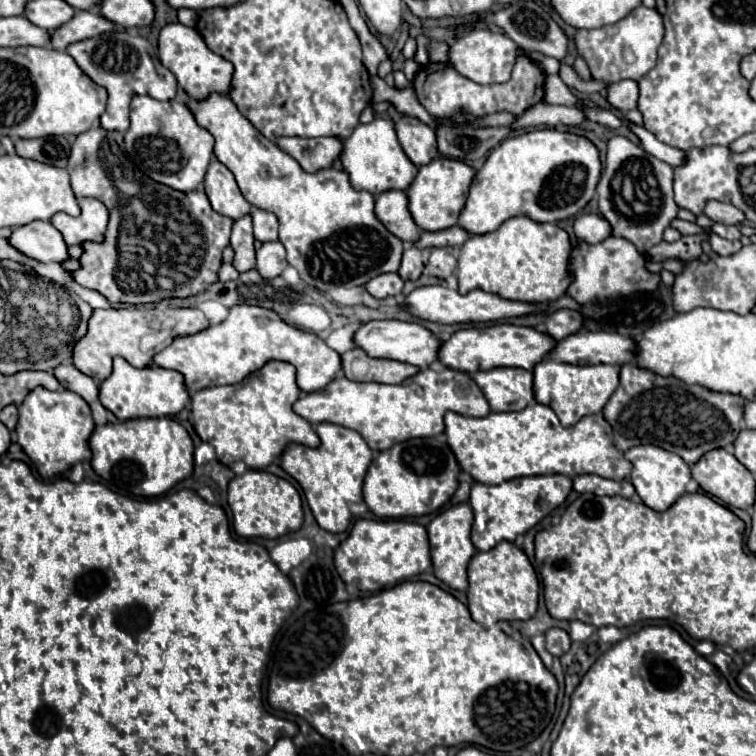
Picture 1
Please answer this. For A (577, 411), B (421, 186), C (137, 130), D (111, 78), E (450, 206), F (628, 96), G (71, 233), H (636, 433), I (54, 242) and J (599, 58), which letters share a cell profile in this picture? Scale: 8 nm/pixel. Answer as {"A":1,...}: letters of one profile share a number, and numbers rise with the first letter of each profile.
{"A":1,"B":2,"C":3,"D":4,"E":2,"F":5,"G":6,"H":7,"I":8,"J":9}

